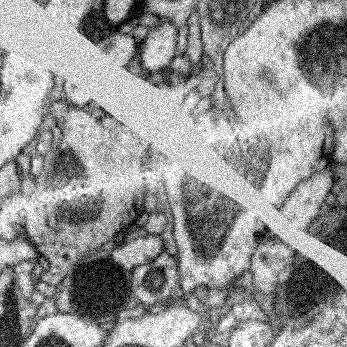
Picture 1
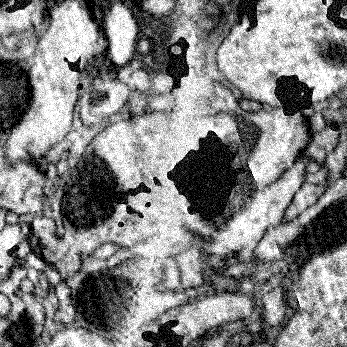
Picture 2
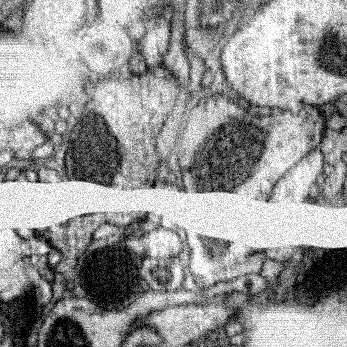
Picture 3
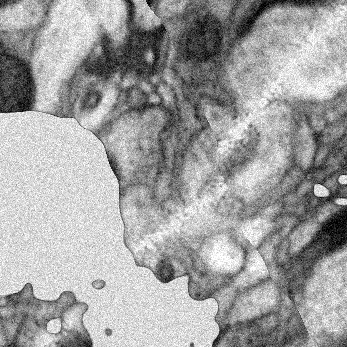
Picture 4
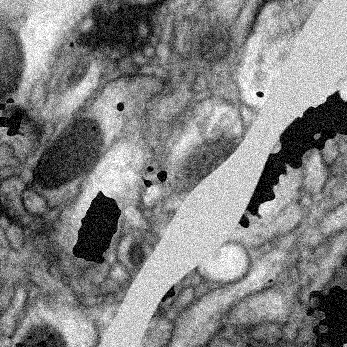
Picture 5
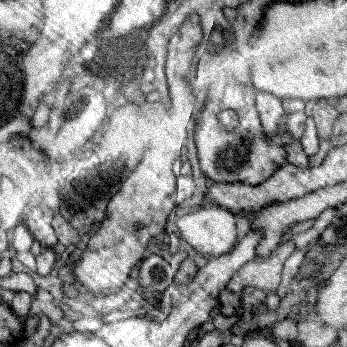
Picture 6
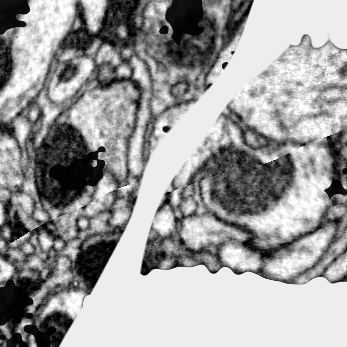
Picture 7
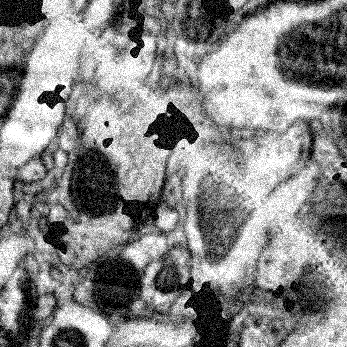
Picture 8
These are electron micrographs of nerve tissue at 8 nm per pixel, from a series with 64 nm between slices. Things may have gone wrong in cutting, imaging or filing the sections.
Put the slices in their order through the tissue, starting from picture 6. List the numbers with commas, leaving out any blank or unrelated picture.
6, 5, 4, 7, 2, 3, 1, 8

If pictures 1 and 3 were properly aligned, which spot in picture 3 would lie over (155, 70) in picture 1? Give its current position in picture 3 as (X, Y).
(152, 69)

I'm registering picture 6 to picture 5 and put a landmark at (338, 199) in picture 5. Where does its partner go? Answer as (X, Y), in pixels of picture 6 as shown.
(336, 173)

